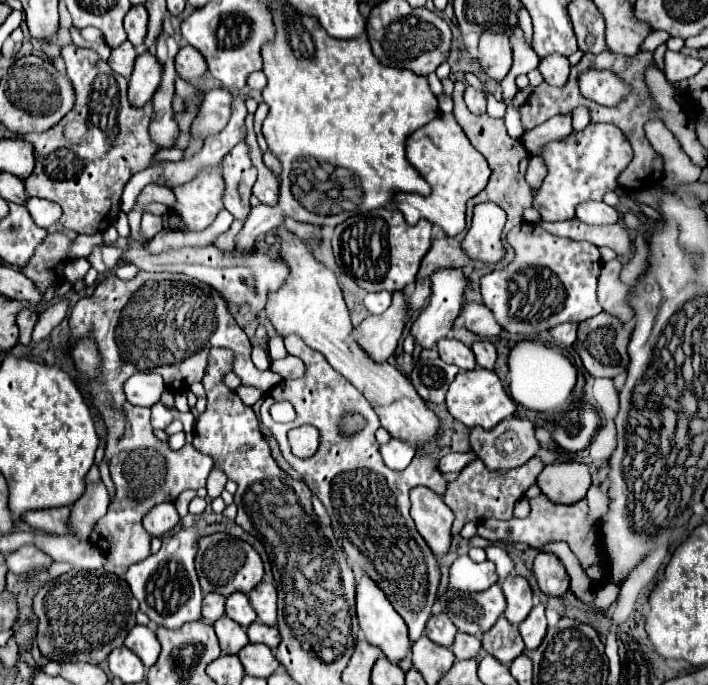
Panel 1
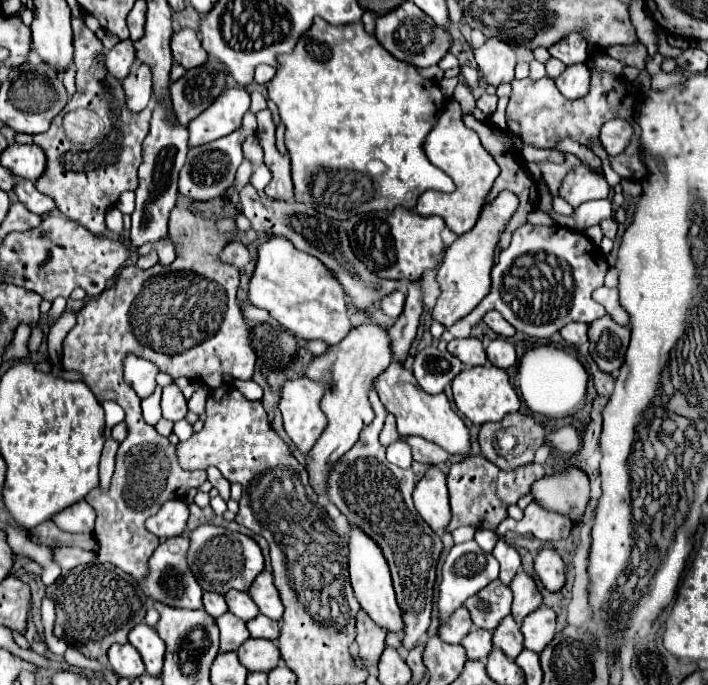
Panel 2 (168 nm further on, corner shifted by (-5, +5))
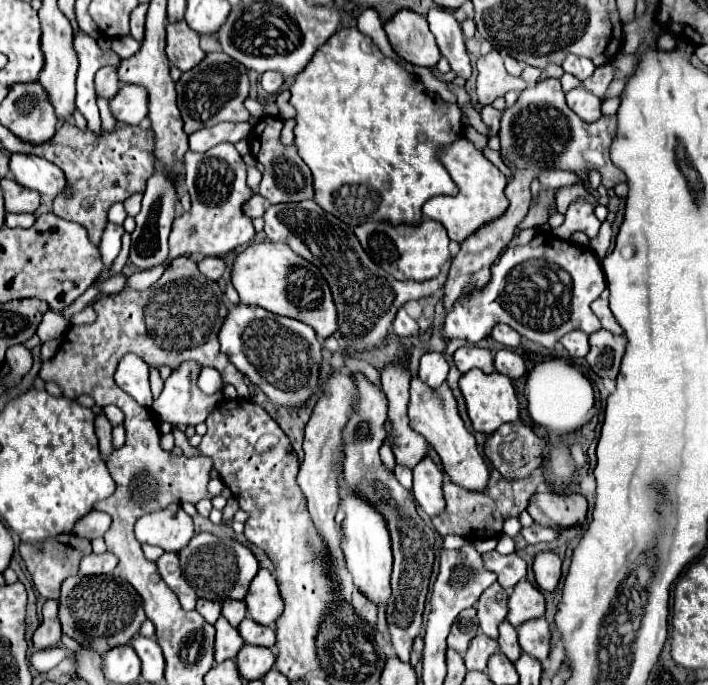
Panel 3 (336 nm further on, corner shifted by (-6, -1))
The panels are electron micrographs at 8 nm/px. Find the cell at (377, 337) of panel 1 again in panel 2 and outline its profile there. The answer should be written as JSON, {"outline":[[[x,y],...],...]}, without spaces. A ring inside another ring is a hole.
{"outline":[[[364,323],[354,327],[338,345],[330,347],[328,353],[316,357],[306,371],[306,377],[324,385],[324,397],[320,409],[324,411],[328,425],[306,453],[306,471],[310,475],[310,485],[316,495],[326,495],[326,479],[330,467],[358,441],[360,431],[374,419],[374,411],[368,401],[368,393],[374,385],[374,379],[392,363],[390,337],[388,331],[374,323]]]}

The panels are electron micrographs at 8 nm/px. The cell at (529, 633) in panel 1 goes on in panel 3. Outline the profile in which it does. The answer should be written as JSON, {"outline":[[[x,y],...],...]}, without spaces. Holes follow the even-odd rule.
{"outline":[[[545,617],[531,619],[523,625],[519,625],[517,633],[519,633],[519,645],[527,655],[531,655],[539,661],[547,659],[549,643],[551,643],[551,627]]]}

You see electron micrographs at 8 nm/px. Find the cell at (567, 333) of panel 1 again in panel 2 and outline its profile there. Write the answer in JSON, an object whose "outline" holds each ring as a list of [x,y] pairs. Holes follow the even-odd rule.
{"outline":[[[568,323],[566,327],[560,329],[560,335],[562,335],[562,339],[564,339],[568,345],[580,347],[580,345],[584,345],[584,343],[588,341],[586,331],[588,331],[588,325],[586,325],[586,323]]]}

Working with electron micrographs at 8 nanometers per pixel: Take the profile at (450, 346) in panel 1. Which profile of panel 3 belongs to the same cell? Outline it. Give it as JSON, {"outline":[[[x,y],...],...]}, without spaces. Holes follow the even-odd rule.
{"outline":[[[465,345],[465,347],[459,347],[455,353],[453,353],[453,361],[455,361],[455,367],[461,371],[461,373],[467,373],[469,369],[481,369],[483,373],[493,373],[493,357],[489,353],[489,349],[479,349],[475,345]]]}

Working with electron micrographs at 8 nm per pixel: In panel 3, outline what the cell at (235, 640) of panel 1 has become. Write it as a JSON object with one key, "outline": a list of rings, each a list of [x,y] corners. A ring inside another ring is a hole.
{"outline":[[[219,617],[215,623],[217,637],[215,637],[215,661],[225,661],[225,659],[235,659],[239,649],[243,647],[243,637],[235,627],[229,625],[225,617]]]}

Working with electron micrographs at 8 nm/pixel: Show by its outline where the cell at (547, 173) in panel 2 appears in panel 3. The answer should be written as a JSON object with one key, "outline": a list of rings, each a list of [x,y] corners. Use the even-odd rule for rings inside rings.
{"outline":[[[575,183],[575,185],[569,185],[569,187],[561,187],[555,191],[555,203],[557,203],[557,211],[559,213],[565,213],[569,203],[575,199],[575,197],[587,197],[591,203],[595,203],[595,199],[585,191],[583,183]]]}

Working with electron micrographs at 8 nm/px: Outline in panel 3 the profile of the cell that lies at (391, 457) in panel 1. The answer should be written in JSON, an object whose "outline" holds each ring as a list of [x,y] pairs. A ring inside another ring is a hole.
{"outline":[[[395,465],[395,477],[397,477],[397,481],[403,485],[403,487],[407,487],[407,489],[411,489],[411,479],[413,479],[413,471],[409,469],[409,467],[405,467],[405,465]]]}

